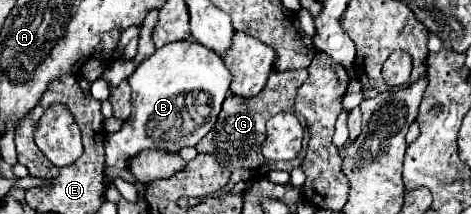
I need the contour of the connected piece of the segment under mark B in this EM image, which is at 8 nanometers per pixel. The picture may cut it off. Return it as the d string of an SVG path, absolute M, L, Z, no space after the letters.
M192 39L174 41L156 49L128 79L132 87L132 115L118 133L106 137L104 173L108 179L104 185L108 187L114 179L138 182L128 171L128 161L144 149L180 151L182 147L196 145L214 127L230 81L232 73L226 69L222 57Z

